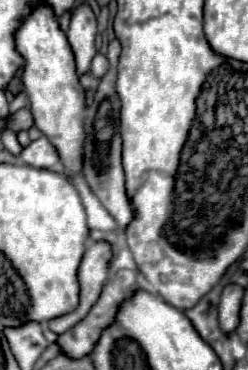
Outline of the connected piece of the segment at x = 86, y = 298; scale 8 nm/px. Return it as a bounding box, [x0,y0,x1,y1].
[48,242,110,334]

